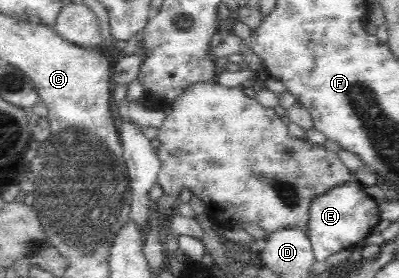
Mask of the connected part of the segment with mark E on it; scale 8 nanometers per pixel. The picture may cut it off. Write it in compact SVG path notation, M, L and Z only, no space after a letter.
M355 177L339 186L333 186L313 201L310 205L310 220L306 232L313 249L314 260L317 262L325 262L329 256L341 250L361 245L381 221L378 203Z

